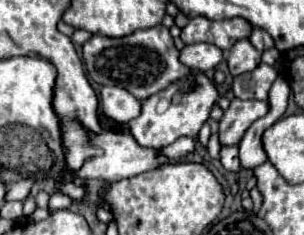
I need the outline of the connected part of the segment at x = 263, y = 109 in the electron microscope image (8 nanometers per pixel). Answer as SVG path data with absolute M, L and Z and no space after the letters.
M233 99L231 107L225 111L223 119L219 121L219 143L221 147L237 145L245 131L251 127L253 121L265 117L269 113L267 101L243 101Z

